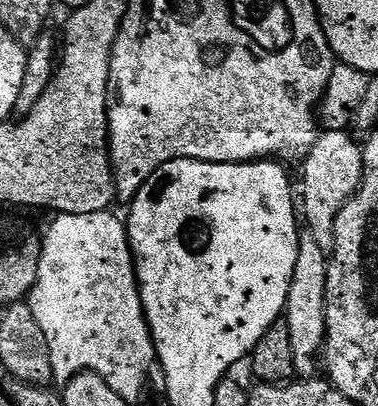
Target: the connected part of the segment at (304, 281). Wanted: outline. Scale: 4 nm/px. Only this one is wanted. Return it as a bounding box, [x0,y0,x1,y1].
[283,231,328,379]

